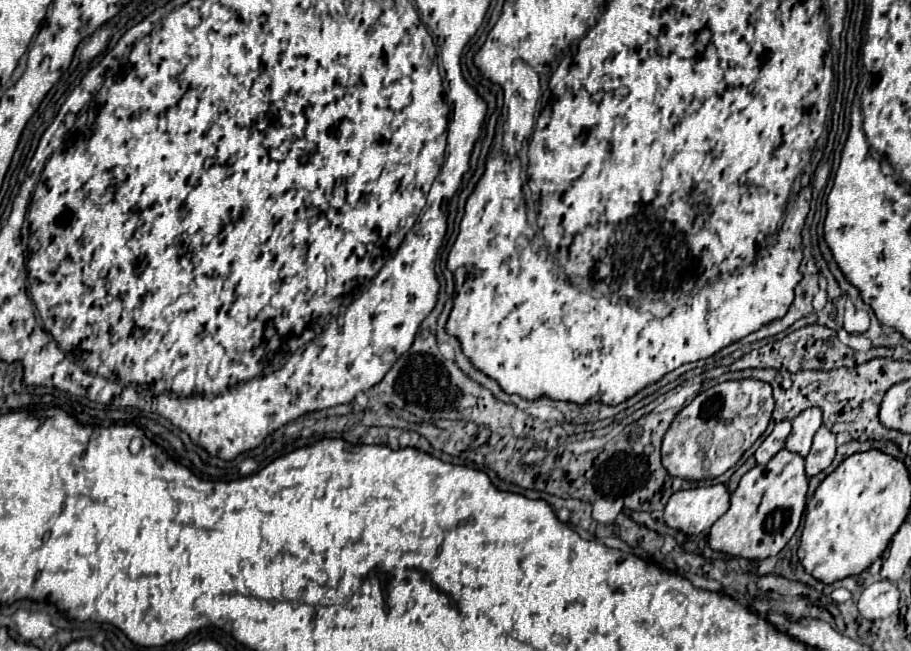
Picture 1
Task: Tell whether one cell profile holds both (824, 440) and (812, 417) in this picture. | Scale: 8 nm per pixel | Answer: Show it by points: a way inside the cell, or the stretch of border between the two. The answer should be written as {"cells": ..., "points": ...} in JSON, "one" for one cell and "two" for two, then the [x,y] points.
{"cells":"two","points":[[805,459],[808,457],[808,454],[810,453],[816,432],[823,425]]}

